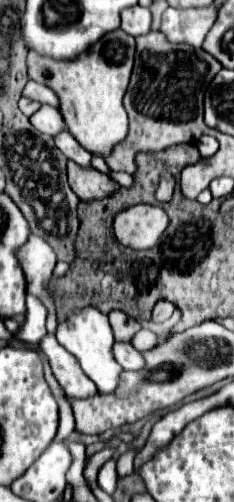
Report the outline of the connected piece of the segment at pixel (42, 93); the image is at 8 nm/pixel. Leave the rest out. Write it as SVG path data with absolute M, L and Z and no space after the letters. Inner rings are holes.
M28 81L26 87L24 87L24 91L22 91L22 95L28 97L28 99L34 99L34 101L48 103L48 105L52 105L52 107L58 107L58 97L56 97L56 93L54 93L50 87L40 85L40 83L36 83L36 81Z

